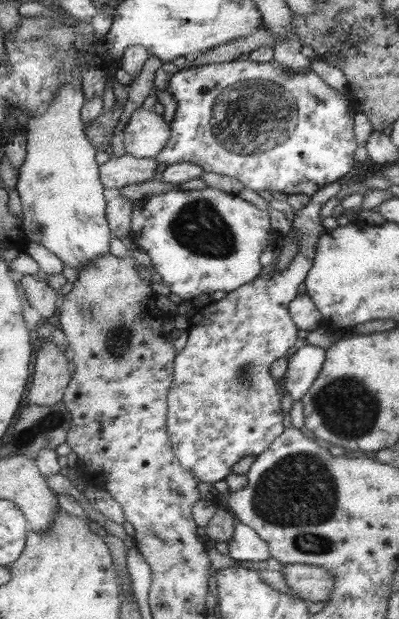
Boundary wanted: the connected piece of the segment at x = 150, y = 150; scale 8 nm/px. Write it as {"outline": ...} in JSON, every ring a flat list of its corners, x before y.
{"outline":[[135,109,122,130,122,145,128,155,153,158,167,145,168,125,153,109]]}

